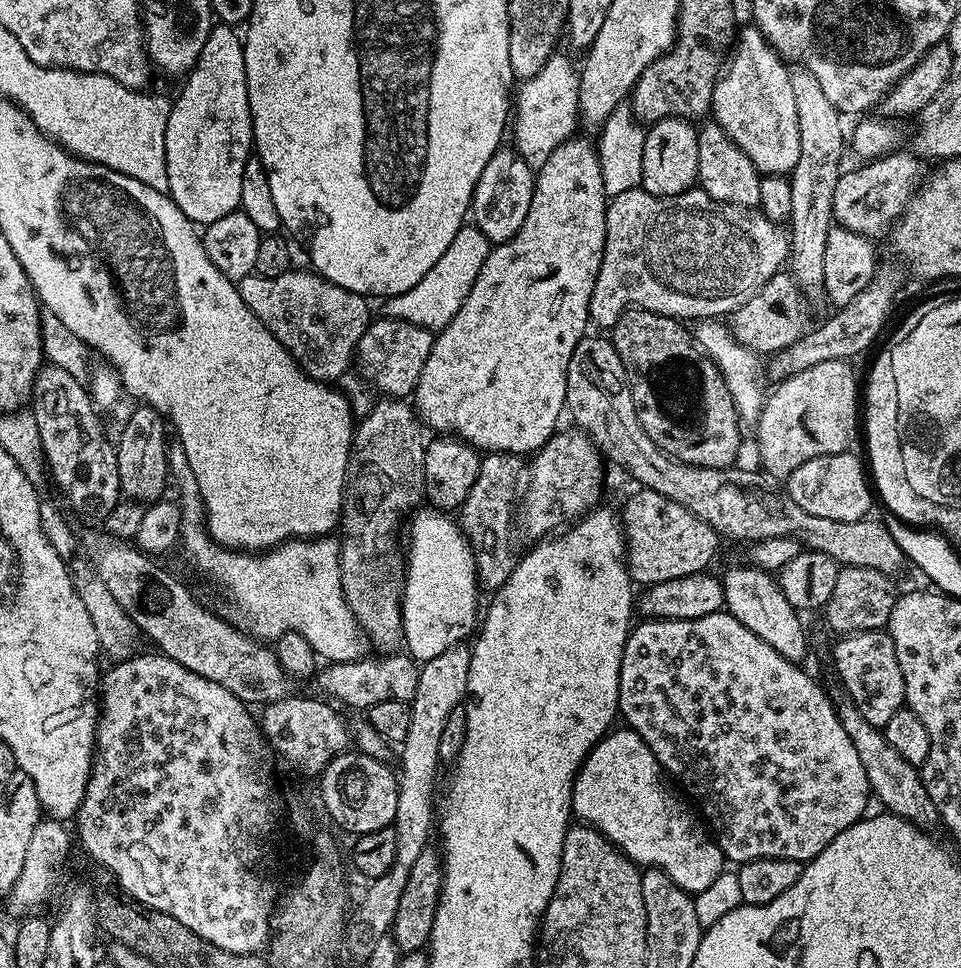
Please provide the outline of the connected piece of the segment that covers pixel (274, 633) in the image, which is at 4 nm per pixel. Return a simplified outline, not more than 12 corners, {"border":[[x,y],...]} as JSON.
{"border":[[167,445],[188,560],[260,642],[297,632],[321,661],[365,655],[340,544],[241,554],[206,538],[190,458]]}

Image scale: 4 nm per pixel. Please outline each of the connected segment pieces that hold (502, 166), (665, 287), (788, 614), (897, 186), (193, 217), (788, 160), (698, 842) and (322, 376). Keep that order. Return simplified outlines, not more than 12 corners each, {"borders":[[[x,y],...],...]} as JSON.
{"borders":[[[501,147],[472,195],[471,219],[493,245],[526,222],[533,169]],[[699,186],[609,199],[588,319],[727,317],[789,233]],[[745,562],[723,573],[724,608],[800,664],[801,613],[771,572]],[[889,152],[841,171],[833,221],[889,231],[922,183],[921,157]],[[213,25],[166,124],[168,194],[207,226],[240,204],[243,39]],[[741,27],[715,123],[770,176],[798,162],[789,65]],[[631,728],[592,747],[572,816],[695,894],[711,831]],[[315,271],[240,297],[308,377],[353,367],[369,301]]]}

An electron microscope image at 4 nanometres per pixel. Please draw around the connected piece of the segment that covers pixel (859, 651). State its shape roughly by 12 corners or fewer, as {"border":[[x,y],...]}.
{"border":[[887,631],[839,637],[847,699],[883,729],[905,707]]}

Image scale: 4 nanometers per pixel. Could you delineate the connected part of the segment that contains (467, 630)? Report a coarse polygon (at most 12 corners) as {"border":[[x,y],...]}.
{"border":[[411,513],[400,623],[417,662],[478,628],[476,558],[451,515]]}

